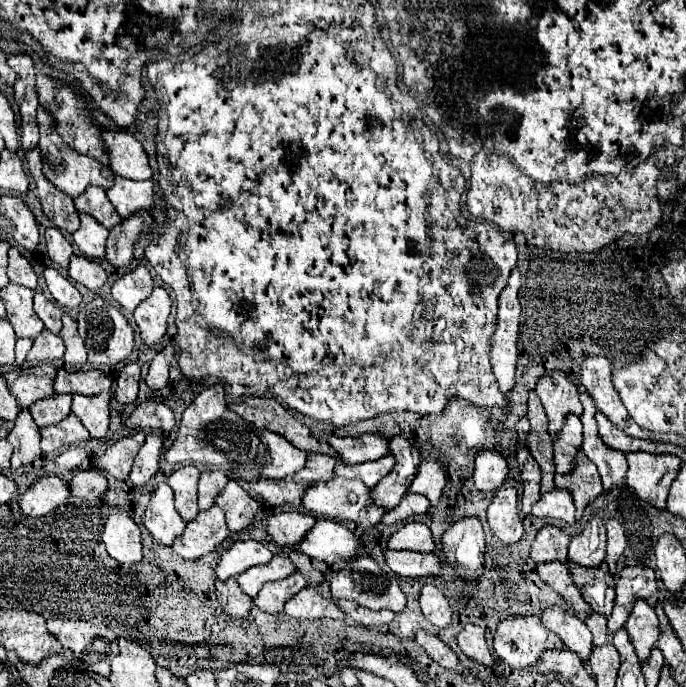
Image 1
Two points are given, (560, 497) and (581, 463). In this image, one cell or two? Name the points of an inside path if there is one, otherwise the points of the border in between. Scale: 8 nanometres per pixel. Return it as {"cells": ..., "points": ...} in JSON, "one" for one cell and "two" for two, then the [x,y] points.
{"cells":"two","points":[[555,486],[558,486],[559,488],[568,488],[571,491],[576,506],[576,521]]}

